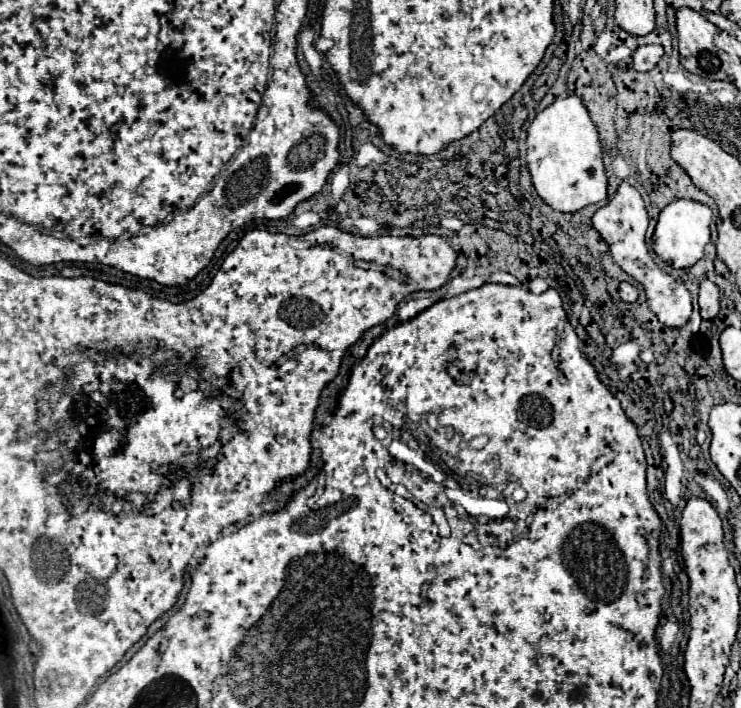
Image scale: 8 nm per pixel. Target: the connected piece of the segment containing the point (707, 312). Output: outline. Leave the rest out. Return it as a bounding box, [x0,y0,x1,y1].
[700,279,720,319]

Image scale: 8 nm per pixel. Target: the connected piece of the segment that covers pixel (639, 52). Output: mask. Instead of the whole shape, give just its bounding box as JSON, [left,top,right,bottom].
[632,45,664,73]

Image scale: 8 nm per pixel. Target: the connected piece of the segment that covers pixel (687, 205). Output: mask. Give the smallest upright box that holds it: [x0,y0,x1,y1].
[654,199,712,269]

